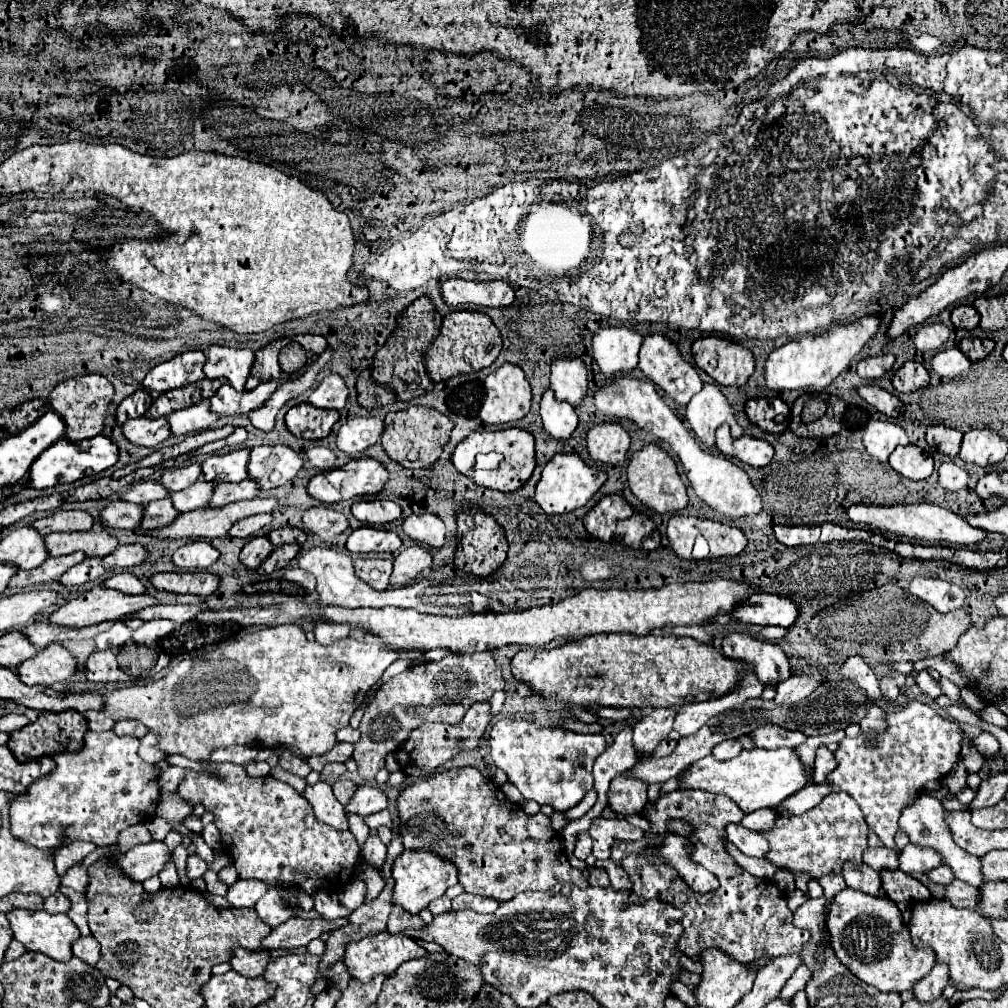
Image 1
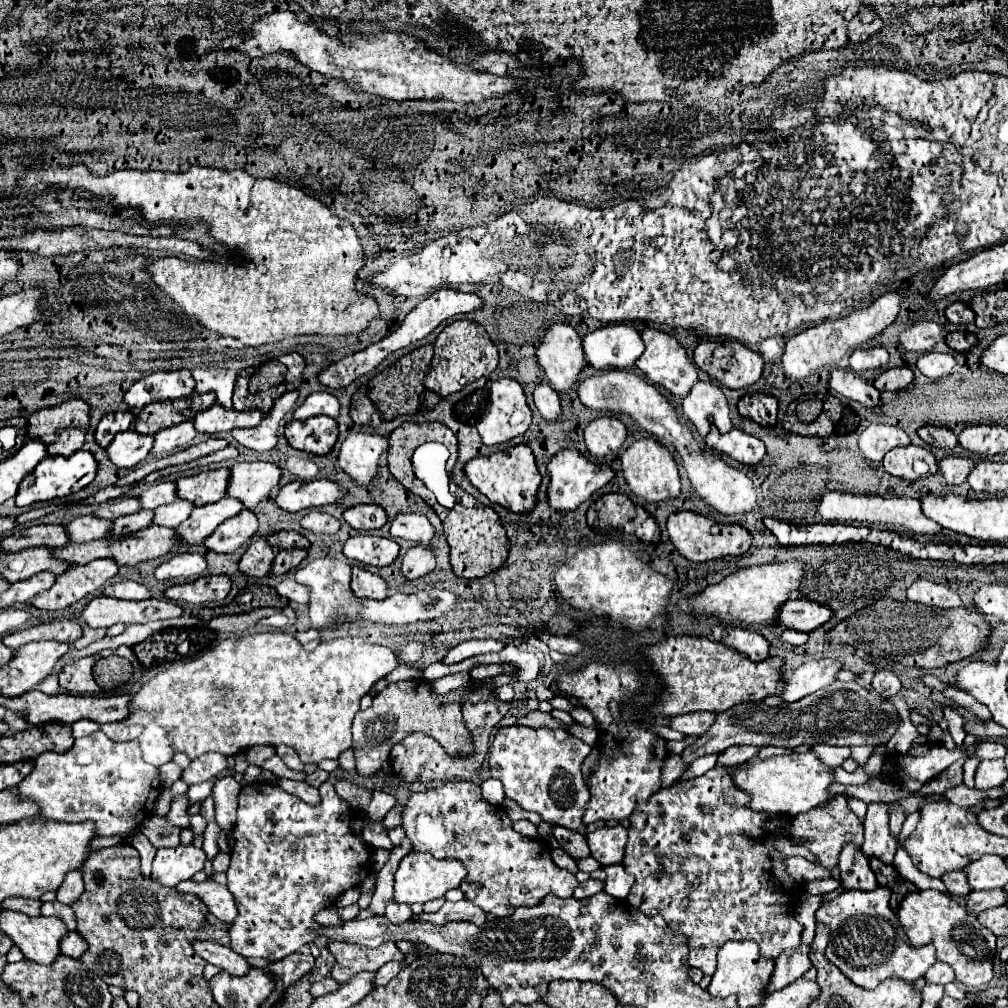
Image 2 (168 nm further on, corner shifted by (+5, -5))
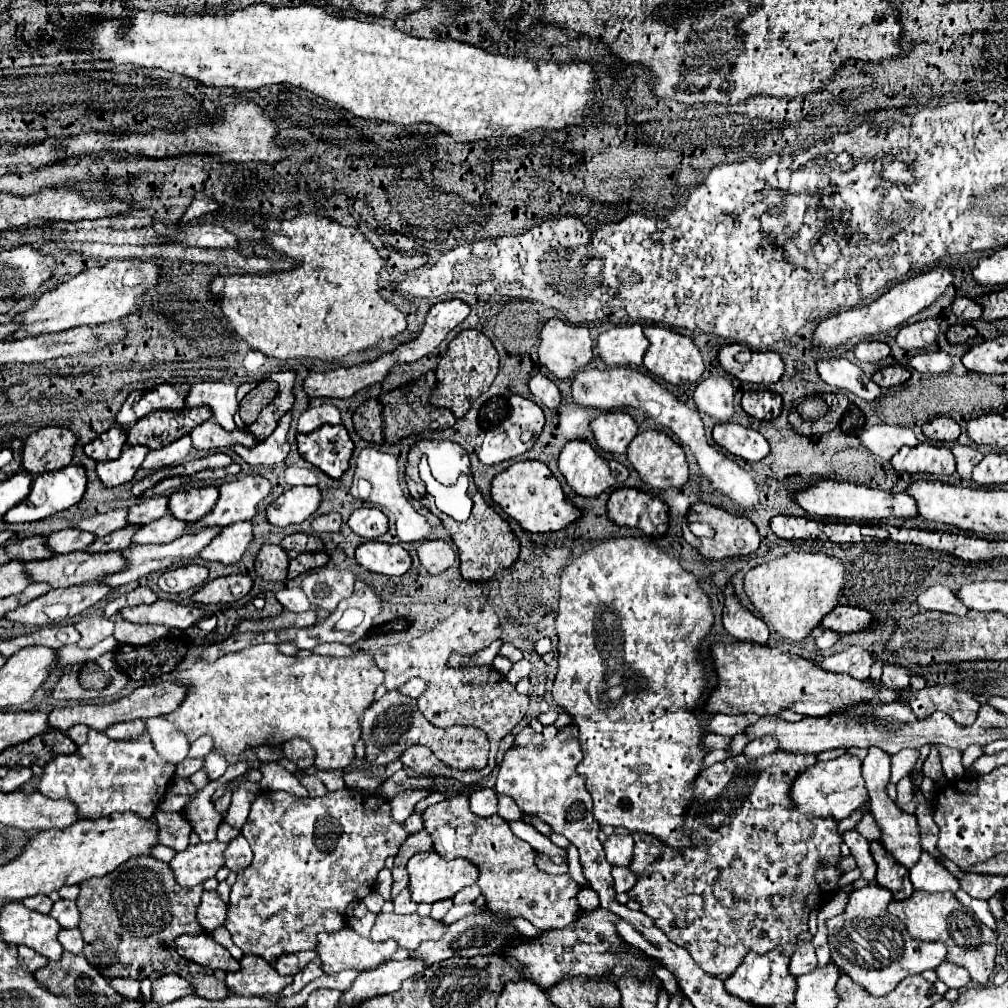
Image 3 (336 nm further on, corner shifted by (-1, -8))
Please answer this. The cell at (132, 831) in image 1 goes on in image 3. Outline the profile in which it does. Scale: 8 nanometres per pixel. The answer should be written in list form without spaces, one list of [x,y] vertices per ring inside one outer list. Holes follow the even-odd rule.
[[[148,855],[130,857],[112,873],[82,881],[76,905],[84,937],[84,957],[106,979],[128,977],[144,981],[154,971],[164,975],[174,973],[190,981],[196,997],[206,1001],[224,1001],[228,997],[228,989],[214,977],[214,971],[198,963],[190,963],[174,951],[174,939],[178,935],[202,933],[196,919],[202,891],[202,885],[192,889],[178,887],[170,867]]]

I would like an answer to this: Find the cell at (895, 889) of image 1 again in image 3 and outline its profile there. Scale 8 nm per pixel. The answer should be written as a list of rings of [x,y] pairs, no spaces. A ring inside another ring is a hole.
[[[878,841],[870,843],[870,851],[872,851],[872,857],[874,857],[876,865],[878,865],[876,883],[880,887],[890,889],[894,899],[906,899],[908,895],[912,895],[914,885],[910,883],[908,869],[894,863],[894,859],[890,859],[890,855],[886,855],[886,851],[882,849],[882,845]]]

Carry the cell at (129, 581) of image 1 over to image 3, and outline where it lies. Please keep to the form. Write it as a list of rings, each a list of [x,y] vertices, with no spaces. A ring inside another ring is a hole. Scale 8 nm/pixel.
[[[140,589],[140,591],[134,591],[134,597],[126,597],[126,603],[128,605],[140,605],[140,603],[154,603],[156,601],[156,595],[150,591],[150,589]]]

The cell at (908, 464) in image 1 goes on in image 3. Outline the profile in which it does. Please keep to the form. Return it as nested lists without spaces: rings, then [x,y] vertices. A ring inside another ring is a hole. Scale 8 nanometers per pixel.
[[[920,443],[916,447],[902,447],[892,457],[892,467],[898,473],[930,473],[952,475],[956,469],[954,455],[946,447]]]

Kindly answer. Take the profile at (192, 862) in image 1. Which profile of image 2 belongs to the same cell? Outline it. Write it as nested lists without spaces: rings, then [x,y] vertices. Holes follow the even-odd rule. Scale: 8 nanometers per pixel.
[[[192,844],[162,848],[156,852],[152,876],[164,886],[176,886],[178,882],[190,880],[198,870],[202,870],[204,862],[206,862],[204,850]]]

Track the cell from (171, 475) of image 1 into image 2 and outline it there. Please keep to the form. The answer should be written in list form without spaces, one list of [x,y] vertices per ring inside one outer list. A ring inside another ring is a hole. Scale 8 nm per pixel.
[[[160,482],[160,484],[152,484],[152,486],[146,486],[140,496],[140,506],[144,510],[154,510],[162,504],[170,504],[176,500],[176,490],[174,490],[174,482]]]

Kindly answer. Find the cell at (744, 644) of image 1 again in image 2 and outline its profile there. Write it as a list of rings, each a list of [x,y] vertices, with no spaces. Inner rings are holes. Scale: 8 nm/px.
[[[716,624],[712,626],[712,634],[716,642],[724,642],[730,648],[736,648],[738,652],[746,654],[754,662],[766,660],[768,658],[768,640],[754,630],[740,628],[740,626],[726,626],[726,624]]]

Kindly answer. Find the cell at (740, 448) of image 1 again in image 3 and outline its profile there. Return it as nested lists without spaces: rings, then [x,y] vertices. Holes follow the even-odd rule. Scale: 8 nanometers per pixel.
[[[720,423],[712,431],[716,445],[744,461],[762,461],[770,453],[768,441],[754,429],[736,423]]]

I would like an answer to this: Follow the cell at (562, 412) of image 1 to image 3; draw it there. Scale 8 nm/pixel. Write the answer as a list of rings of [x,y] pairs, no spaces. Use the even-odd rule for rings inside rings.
[[[534,375],[528,381],[528,387],[530,387],[530,393],[536,397],[536,401],[546,405],[548,409],[556,409],[560,405],[560,391],[548,377]]]

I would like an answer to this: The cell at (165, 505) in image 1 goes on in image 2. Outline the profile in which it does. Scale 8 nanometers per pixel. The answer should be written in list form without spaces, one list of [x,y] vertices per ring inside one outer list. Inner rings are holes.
[[[136,512],[136,514],[130,514],[130,516],[122,516],[120,520],[114,520],[112,522],[112,528],[108,532],[108,536],[128,536],[132,532],[138,532],[138,530],[144,530],[152,524],[152,512]]]

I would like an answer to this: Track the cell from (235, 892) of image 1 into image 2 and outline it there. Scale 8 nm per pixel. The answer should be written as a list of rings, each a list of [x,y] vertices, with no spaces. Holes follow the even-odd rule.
[[[206,878],[204,882],[186,880],[176,886],[180,892],[192,892],[198,900],[204,900],[208,906],[208,912],[212,912],[222,922],[232,922],[236,918],[236,902],[232,900],[232,894],[226,886],[216,884],[212,878]]]

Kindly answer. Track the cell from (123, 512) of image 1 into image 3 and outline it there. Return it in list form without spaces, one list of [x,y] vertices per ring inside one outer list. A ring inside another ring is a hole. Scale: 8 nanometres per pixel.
[[[70,527],[52,533],[48,537],[48,547],[54,553],[72,553],[72,551],[84,551],[94,541],[96,535],[90,535],[90,531],[78,531],[76,527]]]

